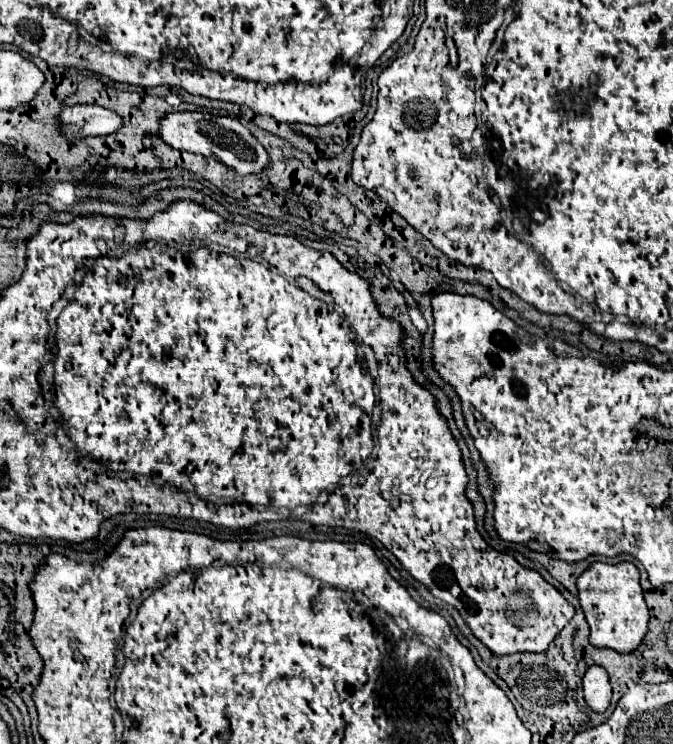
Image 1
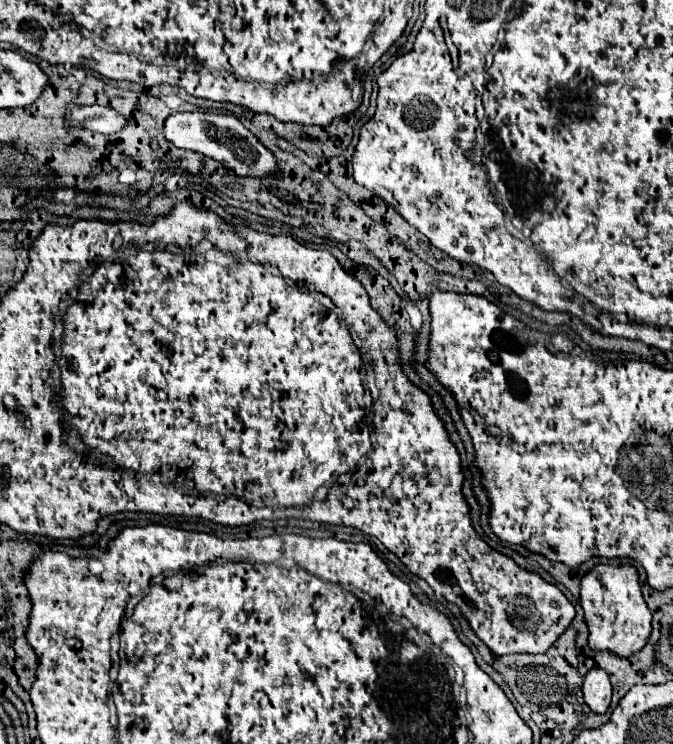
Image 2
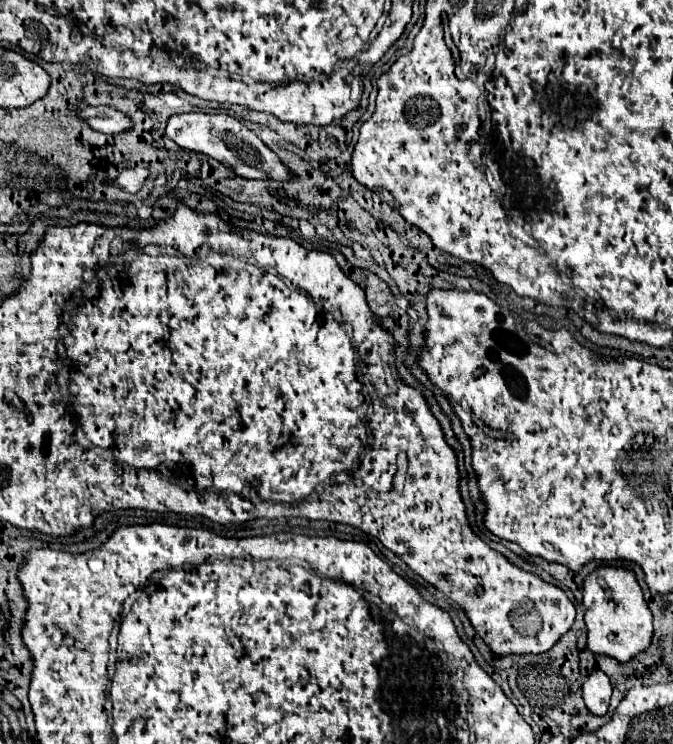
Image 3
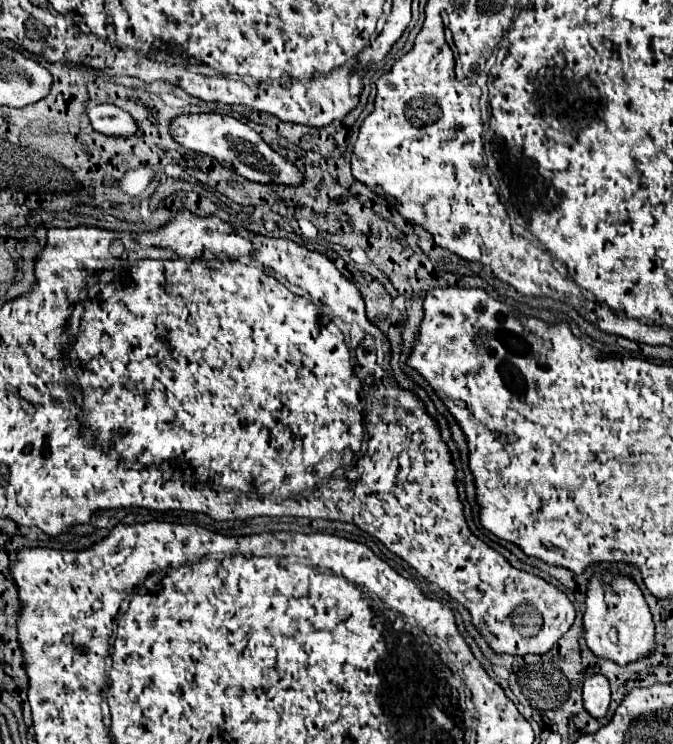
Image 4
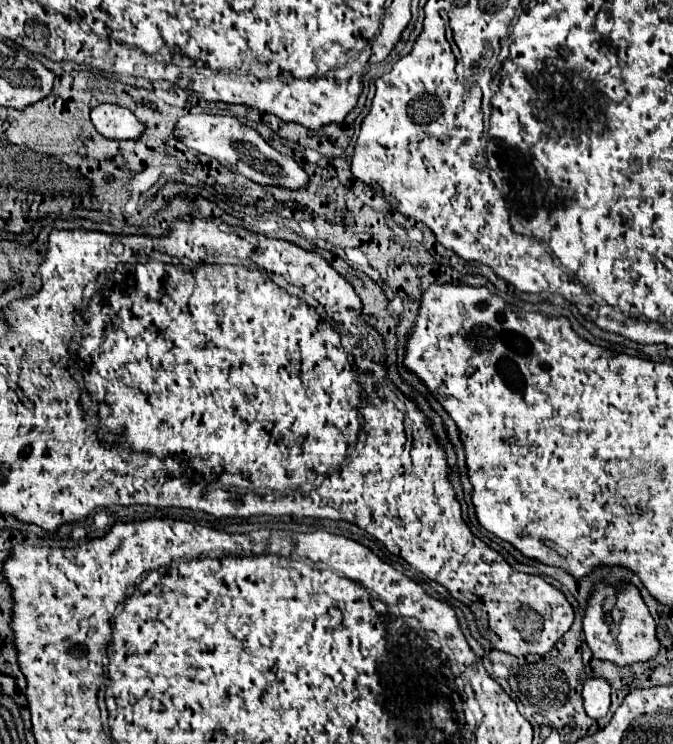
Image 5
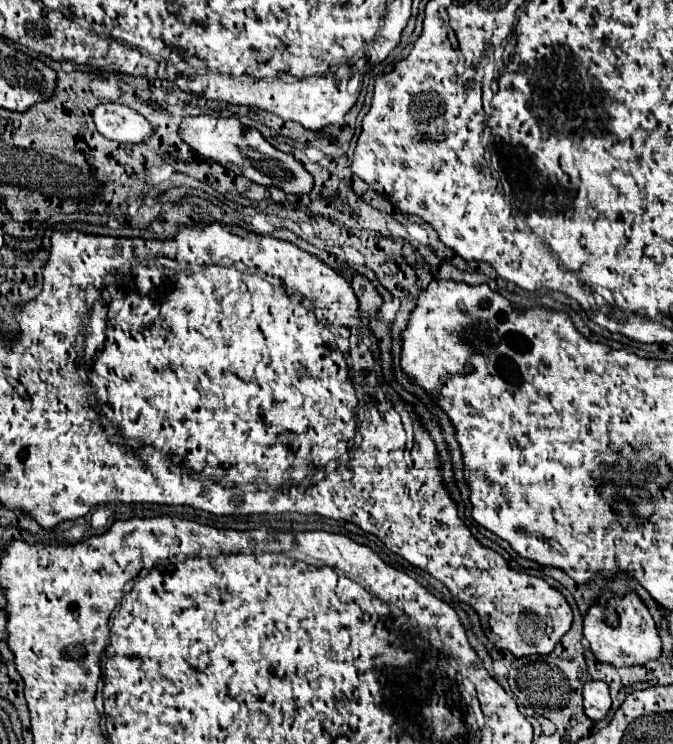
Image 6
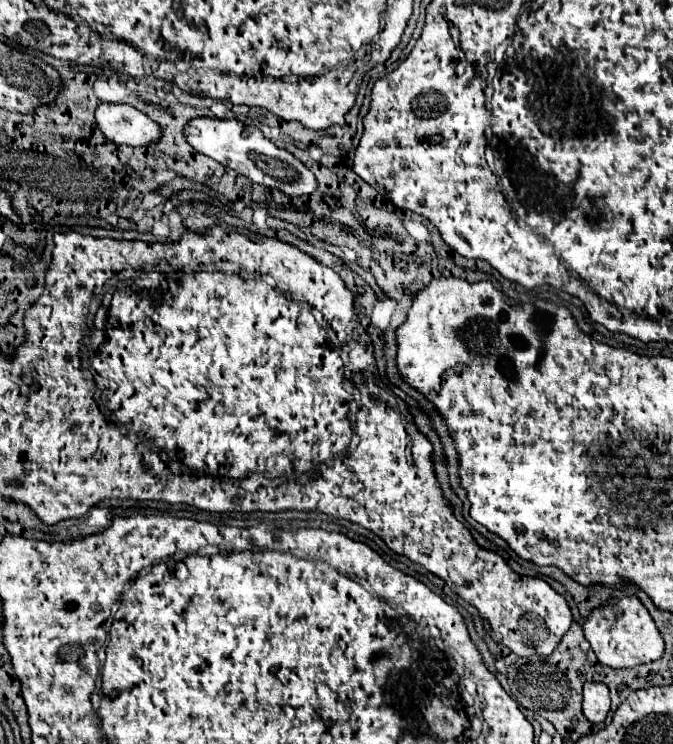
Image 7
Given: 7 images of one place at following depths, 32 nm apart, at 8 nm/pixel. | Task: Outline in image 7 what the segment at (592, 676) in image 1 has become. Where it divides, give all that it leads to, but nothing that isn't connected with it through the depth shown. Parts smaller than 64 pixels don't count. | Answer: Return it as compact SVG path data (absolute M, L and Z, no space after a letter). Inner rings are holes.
M586 682L584 684L584 716L592 724L604 722L610 710L610 696L608 686L602 682Z

